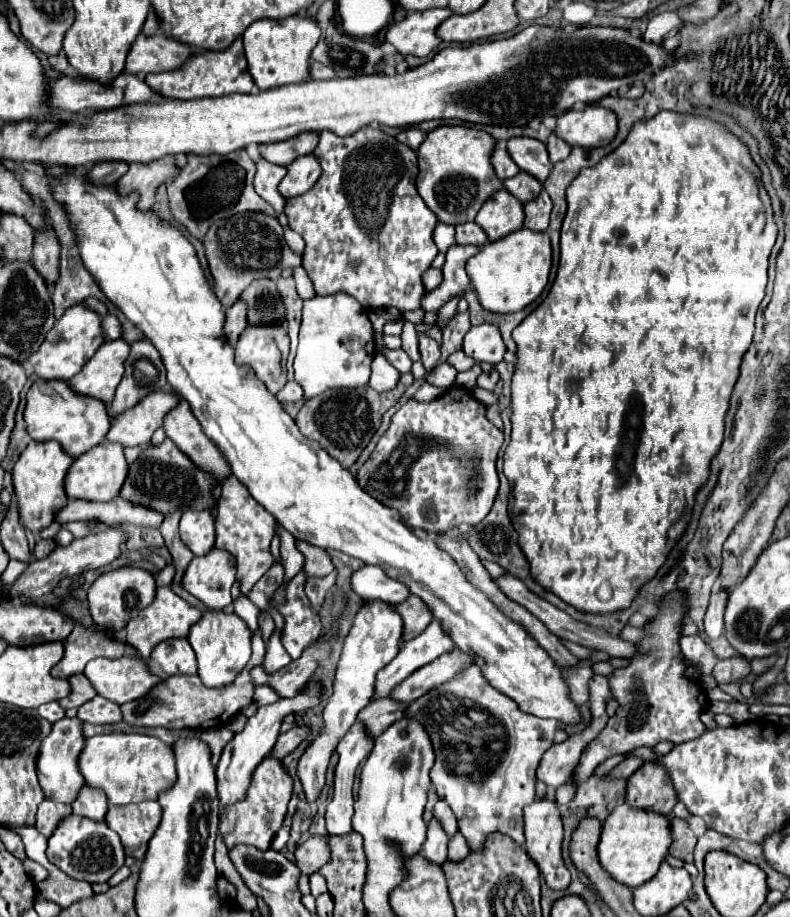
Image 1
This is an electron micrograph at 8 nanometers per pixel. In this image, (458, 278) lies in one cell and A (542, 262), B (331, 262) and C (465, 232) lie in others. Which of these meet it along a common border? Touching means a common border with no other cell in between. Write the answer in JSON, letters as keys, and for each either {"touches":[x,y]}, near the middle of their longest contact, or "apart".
{"A":{"touches":[465,266]},"B":{"touches":[421,299]},"C":{"touches":[467,244]}}

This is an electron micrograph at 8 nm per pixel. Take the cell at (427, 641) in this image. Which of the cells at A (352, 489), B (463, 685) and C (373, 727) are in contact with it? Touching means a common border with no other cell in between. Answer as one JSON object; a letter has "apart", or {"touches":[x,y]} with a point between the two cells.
{"A":{"touches":[445,631]},"B":"apart","C":{"touches":[381,697]}}

